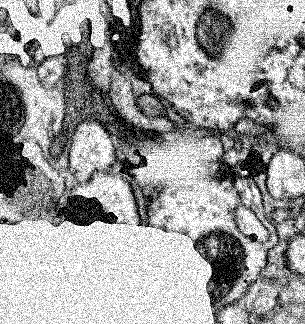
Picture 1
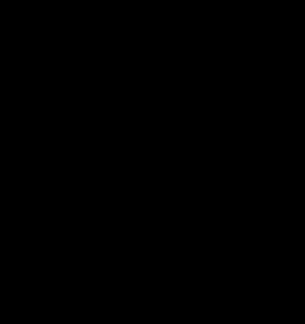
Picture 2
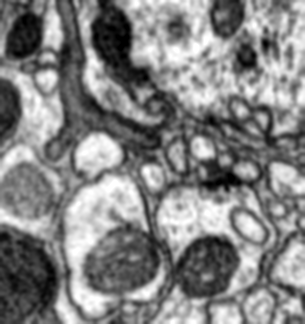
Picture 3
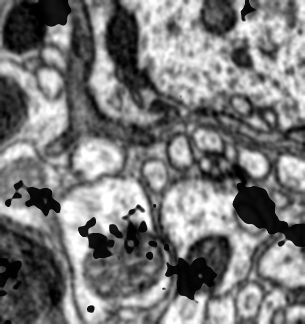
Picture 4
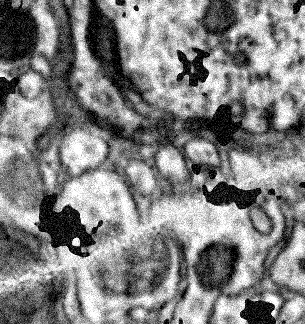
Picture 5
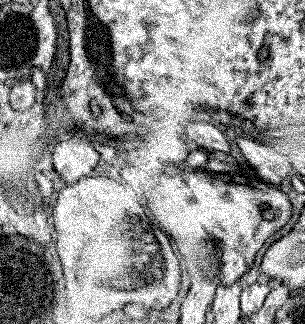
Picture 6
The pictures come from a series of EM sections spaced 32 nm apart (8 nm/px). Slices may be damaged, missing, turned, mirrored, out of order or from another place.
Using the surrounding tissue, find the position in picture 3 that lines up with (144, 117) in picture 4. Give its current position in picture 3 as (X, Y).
(143, 117)

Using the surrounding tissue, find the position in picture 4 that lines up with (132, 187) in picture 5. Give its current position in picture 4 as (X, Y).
(148, 186)

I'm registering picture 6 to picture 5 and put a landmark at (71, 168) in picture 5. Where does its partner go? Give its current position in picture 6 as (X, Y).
(65, 176)

